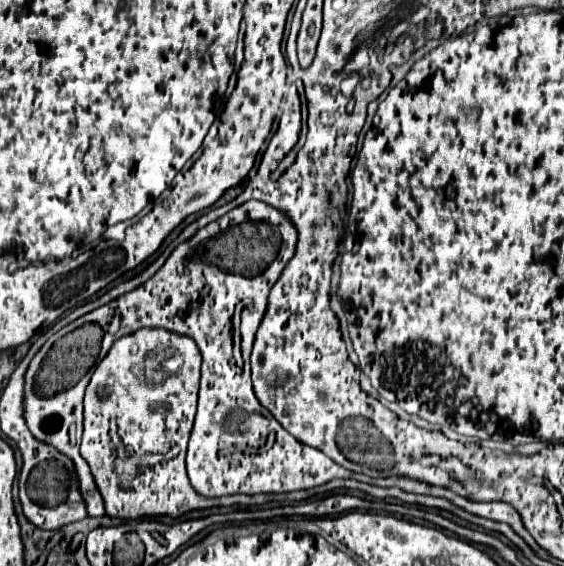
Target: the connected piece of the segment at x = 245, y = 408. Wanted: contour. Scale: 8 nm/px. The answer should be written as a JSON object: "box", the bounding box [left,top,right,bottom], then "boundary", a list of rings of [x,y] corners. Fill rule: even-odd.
{"box":[75,201,535,547],"boundary":[[[247,201],[241,207],[247,213],[247,219],[251,219],[253,223],[265,223],[265,227],[273,227],[271,231],[275,231],[275,235],[279,235],[279,247],[275,247],[275,263],[271,263],[264,272],[259,274],[261,267],[263,267],[263,259],[259,259],[259,257],[263,257],[263,255],[259,255],[259,253],[263,253],[263,243],[259,243],[259,239],[255,239],[255,245],[251,247],[251,251],[255,251],[255,253],[251,253],[249,257],[243,257],[241,263],[245,263],[245,265],[239,265],[239,271],[235,271],[235,273],[233,271],[227,273],[227,271],[219,269],[217,265],[193,263],[195,255],[205,253],[205,249],[207,249],[205,241],[217,237],[215,233],[221,233],[221,223],[217,219],[215,223],[209,223],[207,227],[200,229],[191,241],[185,241],[178,245],[177,249],[171,253],[171,257],[165,261],[165,265],[147,283],[143,283],[135,291],[125,293],[115,301],[99,307],[75,321],[76,328],[90,322],[97,323],[104,329],[99,360],[107,355],[116,341],[115,336],[110,334],[106,327],[108,319],[110,321],[117,313],[121,315],[121,335],[129,335],[141,327],[147,327],[147,325],[149,327],[165,327],[169,331],[179,333],[181,325],[185,325],[185,319],[187,319],[187,323],[191,323],[191,331],[179,333],[179,335],[187,335],[187,337],[195,339],[202,356],[197,417],[195,417],[195,425],[193,425],[189,447],[187,447],[187,475],[189,475],[191,487],[203,497],[223,497],[223,495],[237,495],[237,493],[243,493],[243,495],[289,493],[289,491],[313,489],[313,487],[329,483],[333,479],[356,479],[368,484],[388,487],[385,486],[384,479],[391,479],[391,485],[395,485],[403,491],[411,491],[411,493],[427,491],[427,495],[441,493],[453,505],[465,509],[467,513],[473,513],[473,515],[485,517],[485,519],[493,519],[499,523],[507,523],[527,545],[533,547],[535,541],[531,539],[531,535],[527,535],[527,529],[523,527],[519,515],[515,515],[515,509],[507,507],[507,503],[471,503],[469,499],[463,499],[463,497],[459,497],[443,487],[429,487],[425,483],[417,483],[417,481],[411,481],[405,477],[372,478],[364,474],[356,474],[355,476],[351,471],[347,471],[347,469],[339,467],[337,463],[333,463],[331,459],[327,459],[321,451],[315,451],[313,447],[307,447],[307,445],[299,443],[297,439],[293,439],[293,435],[289,435],[273,419],[273,415],[265,407],[259,405],[259,401],[255,399],[255,393],[251,389],[251,369],[247,367],[247,363],[249,363],[251,343],[255,339],[259,319],[263,319],[263,311],[265,311],[267,295],[269,295],[271,287],[267,283],[251,283],[251,281],[255,281],[253,275],[267,275],[267,271],[271,271],[273,285],[275,285],[275,279],[281,275],[287,261],[291,259],[291,255],[295,251],[297,231],[293,227],[293,223],[289,223],[287,217],[279,215],[279,211],[275,211],[273,207],[267,207],[261,201]],[[209,267],[211,267],[211,271],[215,271],[215,273],[211,273],[211,279],[207,279]],[[237,309],[241,309],[241,313],[239,313],[239,317],[241,317],[241,325],[239,325],[241,361],[235,357],[233,327],[231,327],[233,315]],[[269,433],[275,433],[275,443],[271,447],[265,447]]]}

